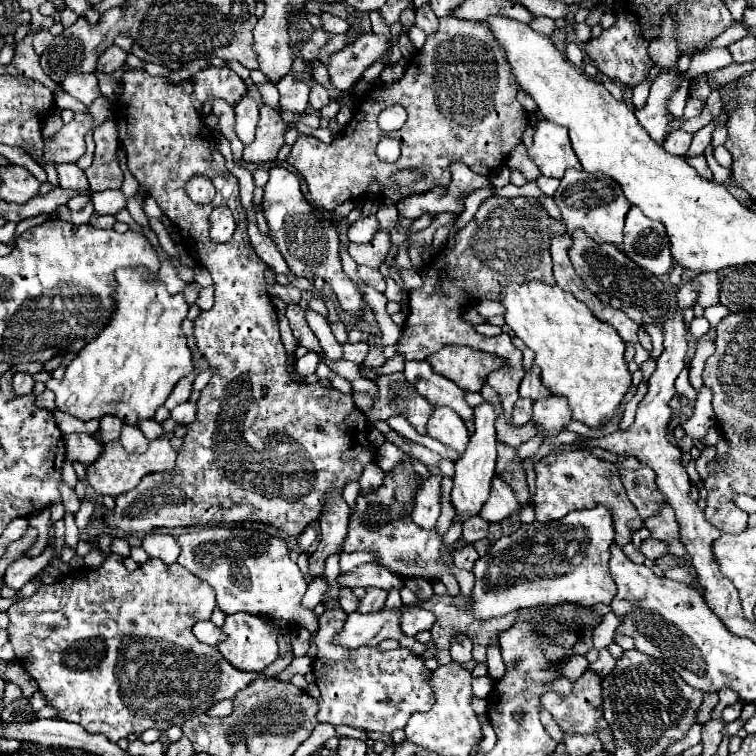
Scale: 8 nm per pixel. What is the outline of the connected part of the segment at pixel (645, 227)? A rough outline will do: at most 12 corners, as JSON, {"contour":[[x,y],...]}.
{"contour":[[637,207],[623,253],[653,275],[673,267],[665,227]]}

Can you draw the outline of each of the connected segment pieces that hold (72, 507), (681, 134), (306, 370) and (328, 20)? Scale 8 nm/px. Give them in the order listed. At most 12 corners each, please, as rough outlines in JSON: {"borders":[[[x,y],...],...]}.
{"borders":[[[63,483],[61,501],[67,513],[79,511],[75,491]],[[673,129],[663,149],[671,155],[685,155],[693,135]],[[317,353],[297,359],[297,373],[309,377],[317,371]],[[319,13],[323,31],[333,35],[347,33],[347,21],[331,15]]]}

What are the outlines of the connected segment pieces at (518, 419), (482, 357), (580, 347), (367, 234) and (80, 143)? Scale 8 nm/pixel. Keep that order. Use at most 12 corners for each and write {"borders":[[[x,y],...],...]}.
{"borders":[[[519,398],[513,405],[511,423],[515,427],[531,420],[533,401]],[[445,345],[427,361],[463,391],[479,393],[497,355]],[[511,283],[507,327],[589,429],[631,389],[625,343],[561,287]],[[375,215],[359,217],[349,227],[349,241],[369,243],[379,229]],[[77,113],[45,143],[47,161],[75,163],[85,153],[93,117]]]}

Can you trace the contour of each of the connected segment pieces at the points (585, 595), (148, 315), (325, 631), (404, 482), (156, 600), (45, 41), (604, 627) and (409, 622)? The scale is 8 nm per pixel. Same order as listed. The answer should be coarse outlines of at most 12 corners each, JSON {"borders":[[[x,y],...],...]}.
{"borders":[[[603,505],[521,525],[475,563],[473,613],[609,605]],[[119,269],[111,323],[55,393],[81,421],[153,419],[195,369],[189,307]],[[319,617],[317,721],[391,735],[429,711],[423,657],[335,645]],[[407,457],[359,493],[341,551],[375,551],[401,577],[459,595],[437,531],[401,505],[417,493]],[[121,555],[9,607],[65,721],[119,741],[241,673],[191,633],[215,591]],[[47,29],[37,31],[33,47],[37,55],[51,45],[53,35]],[[612,612],[593,631],[593,650],[584,655],[588,662],[614,642],[621,619]],[[421,607],[405,611],[401,629],[413,637],[429,631],[437,617]]]}

